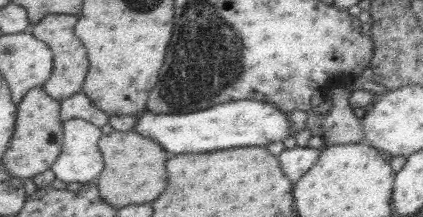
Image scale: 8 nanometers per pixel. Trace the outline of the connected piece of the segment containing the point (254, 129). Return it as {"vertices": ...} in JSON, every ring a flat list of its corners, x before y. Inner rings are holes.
{"vertices":[[238,100,188,114,145,111,140,114,134,129,147,137,154,137,167,151,179,155,217,152,229,148,266,146,274,141,284,141,290,135,295,136,289,130,289,117,286,113,269,102]]}

